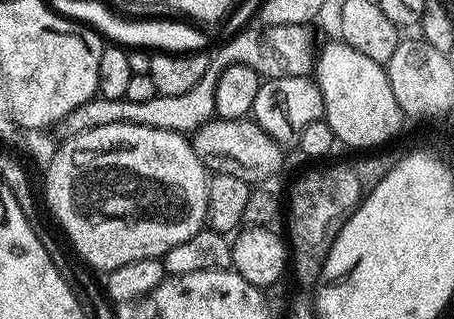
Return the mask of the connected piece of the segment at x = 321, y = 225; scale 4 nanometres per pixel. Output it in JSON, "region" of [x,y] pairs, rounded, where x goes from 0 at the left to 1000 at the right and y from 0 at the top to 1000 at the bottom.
{"region":[[[789,486],[782,505],[753,505],[747,517],[718,517],[727,511],[709,511],[703,530],[683,530],[674,545],[667,549],[665,558],[659,561],[656,571],[650,574],[648,583],[639,592],[639,643],[634,630],[634,705],[639,693],[639,743],[634,740],[634,818],[643,834],[643,868],[648,856],[648,868],[659,881],[659,897],[665,900],[689,900],[700,890],[700,878],[705,875],[705,850],[714,837],[714,824],[722,812],[722,787],[731,787],[731,762],[740,749],[740,737],[749,737],[749,712],[758,712],[758,699],[771,677],[789,658],[789,643],[797,633],[800,618],[806,614],[808,605],[817,605],[819,596],[828,586],[828,574],[837,574],[837,561],[846,561],[846,549],[855,549],[855,536],[859,533],[859,505],[817,505],[811,486]]]}

